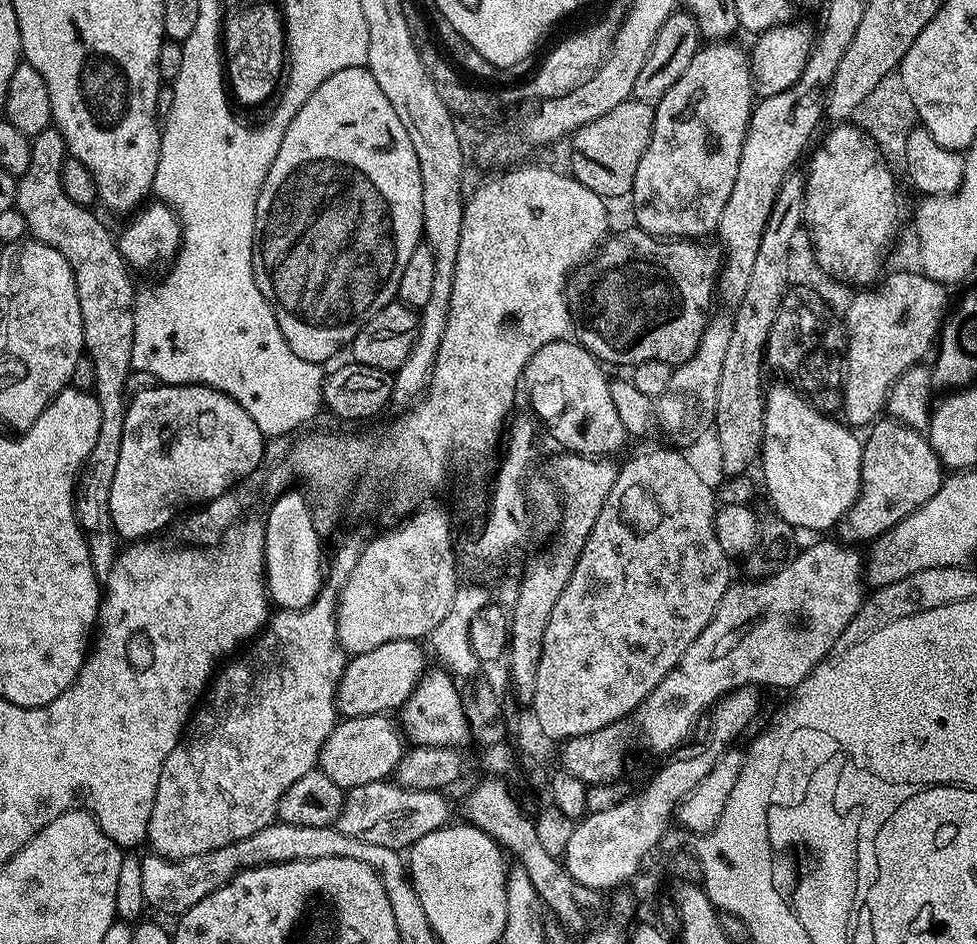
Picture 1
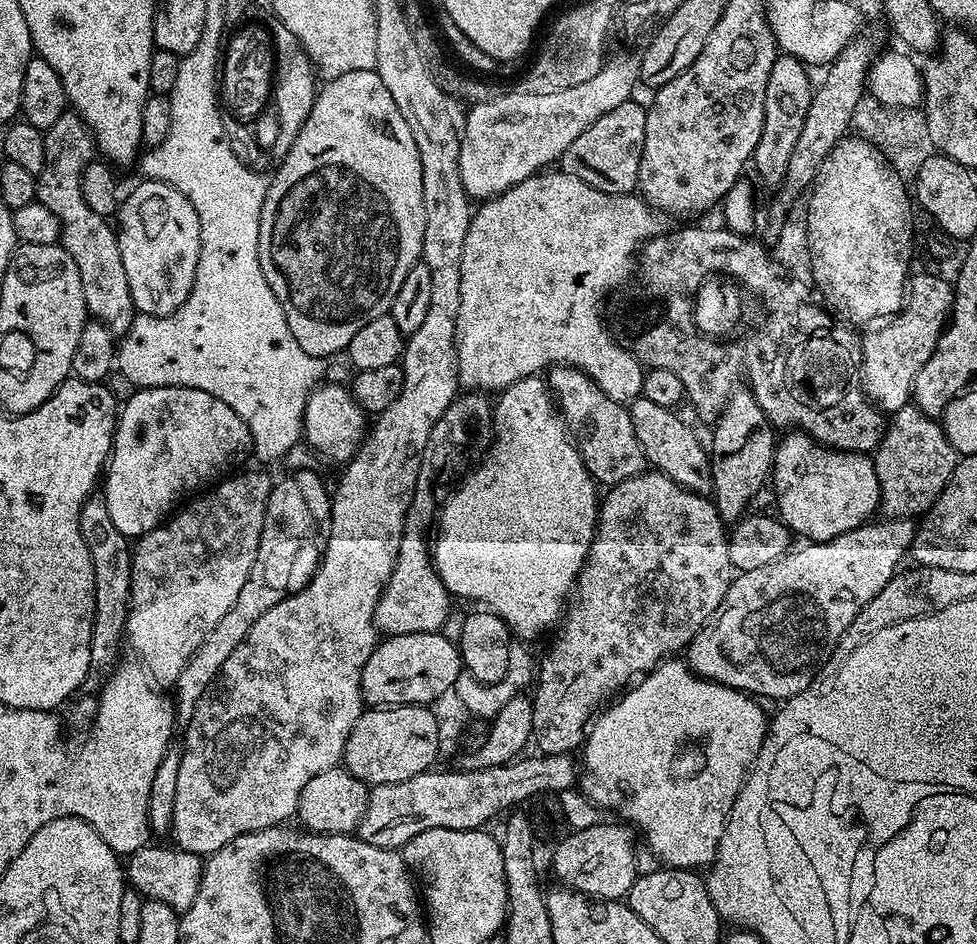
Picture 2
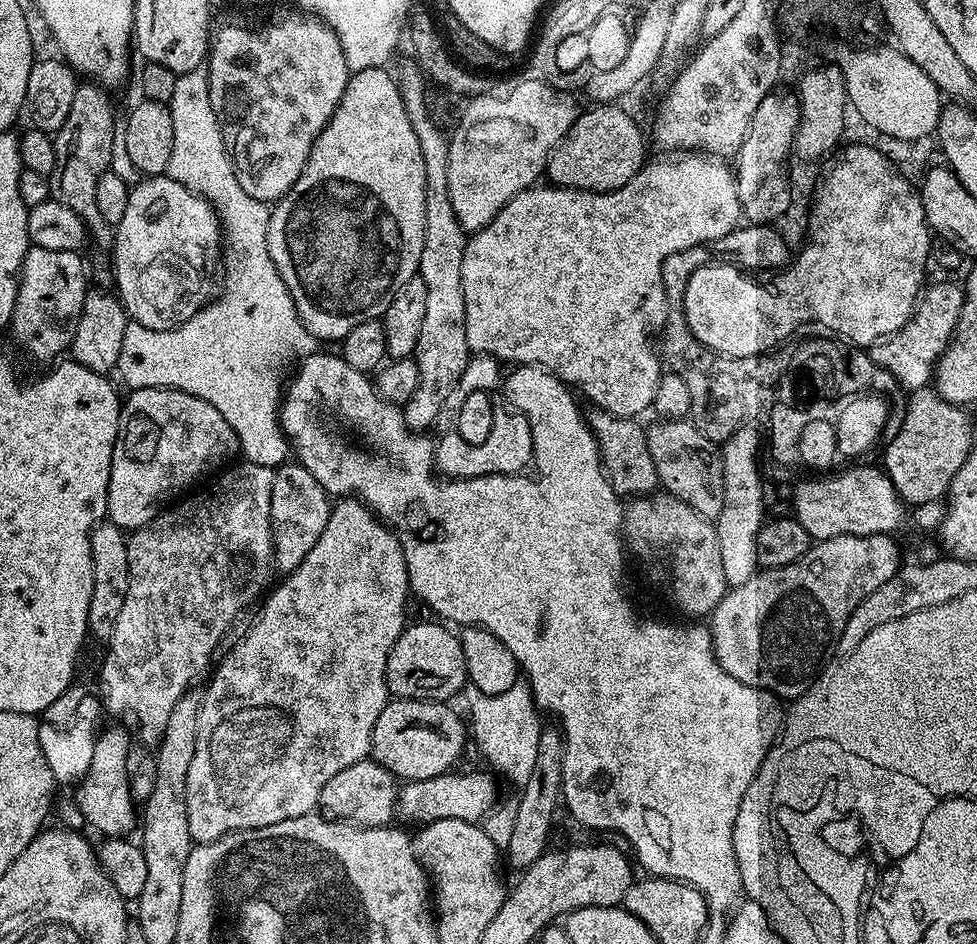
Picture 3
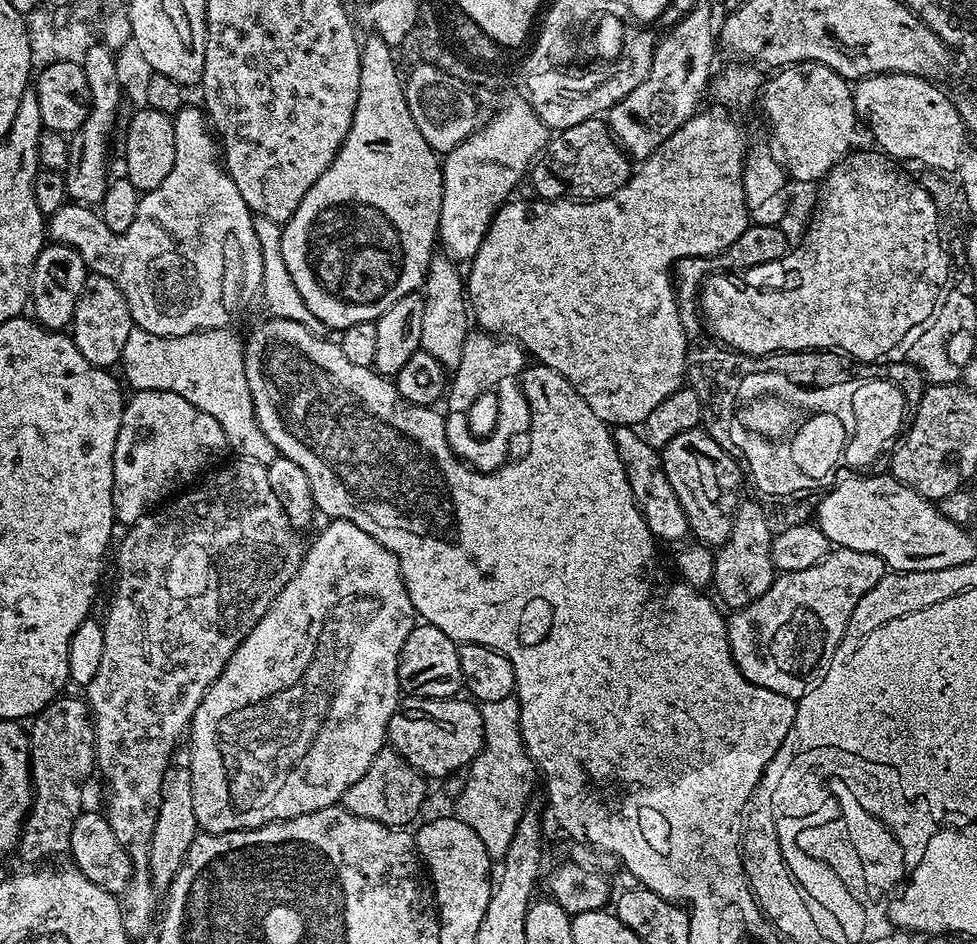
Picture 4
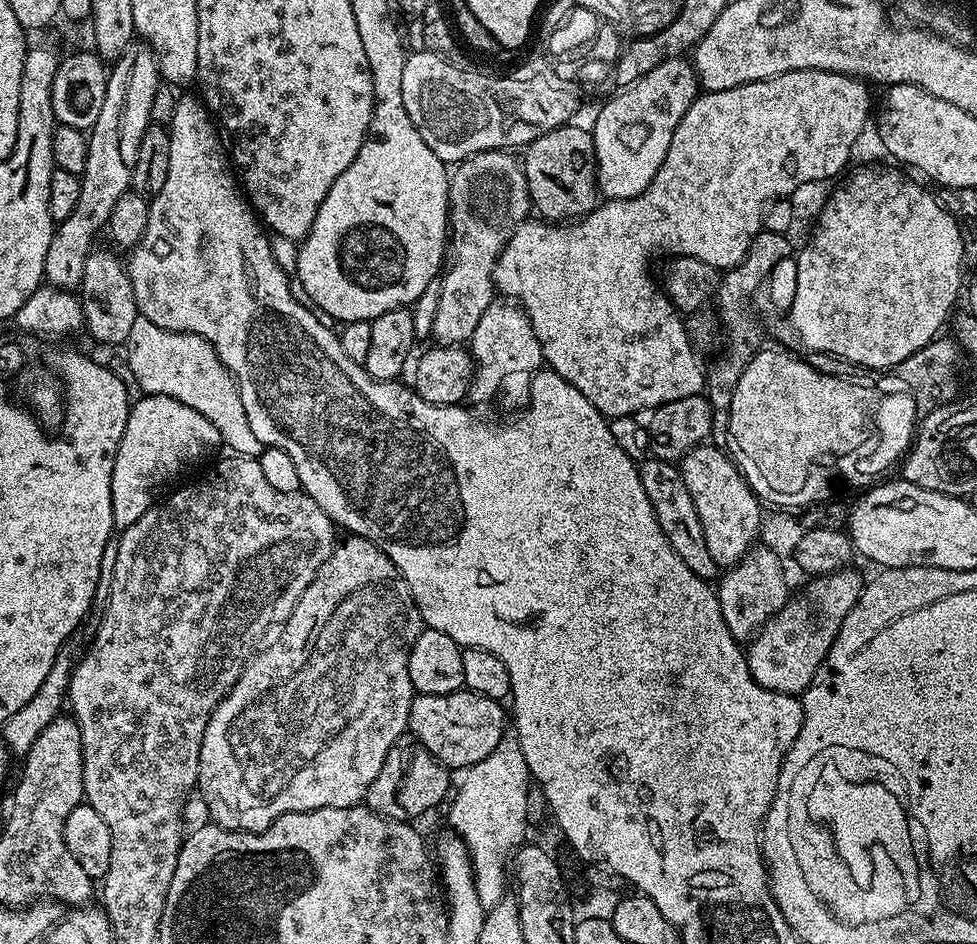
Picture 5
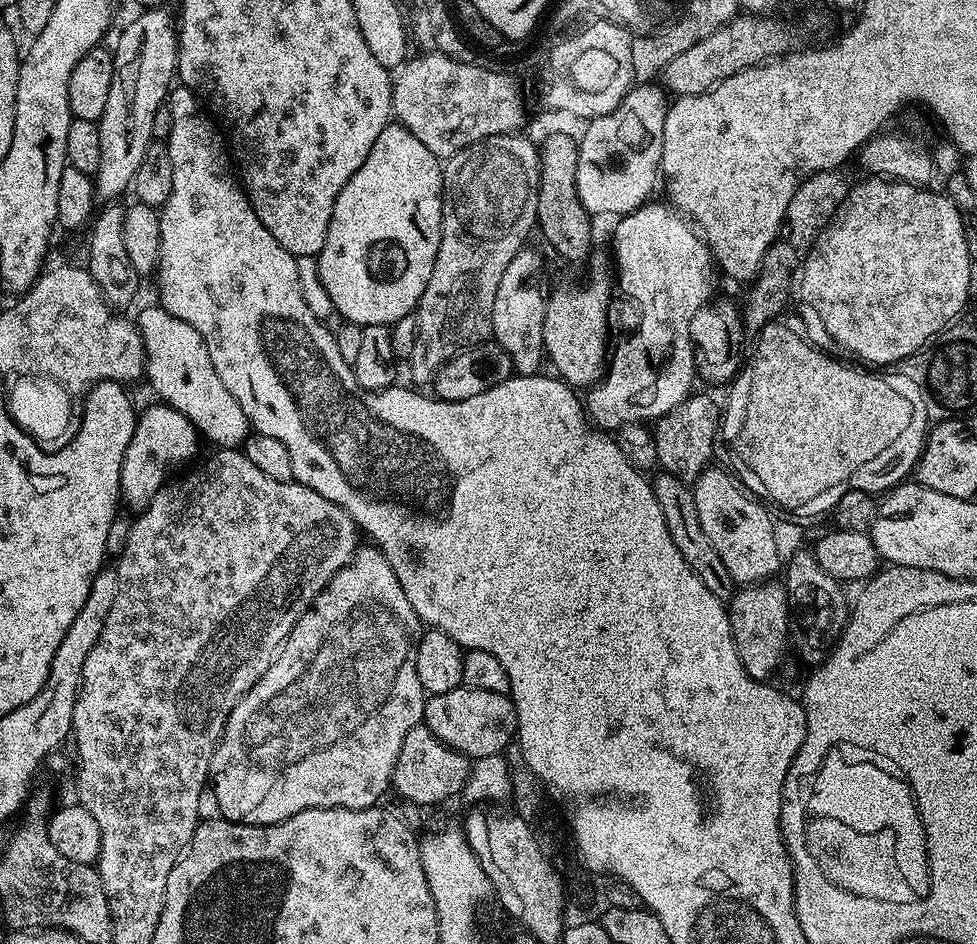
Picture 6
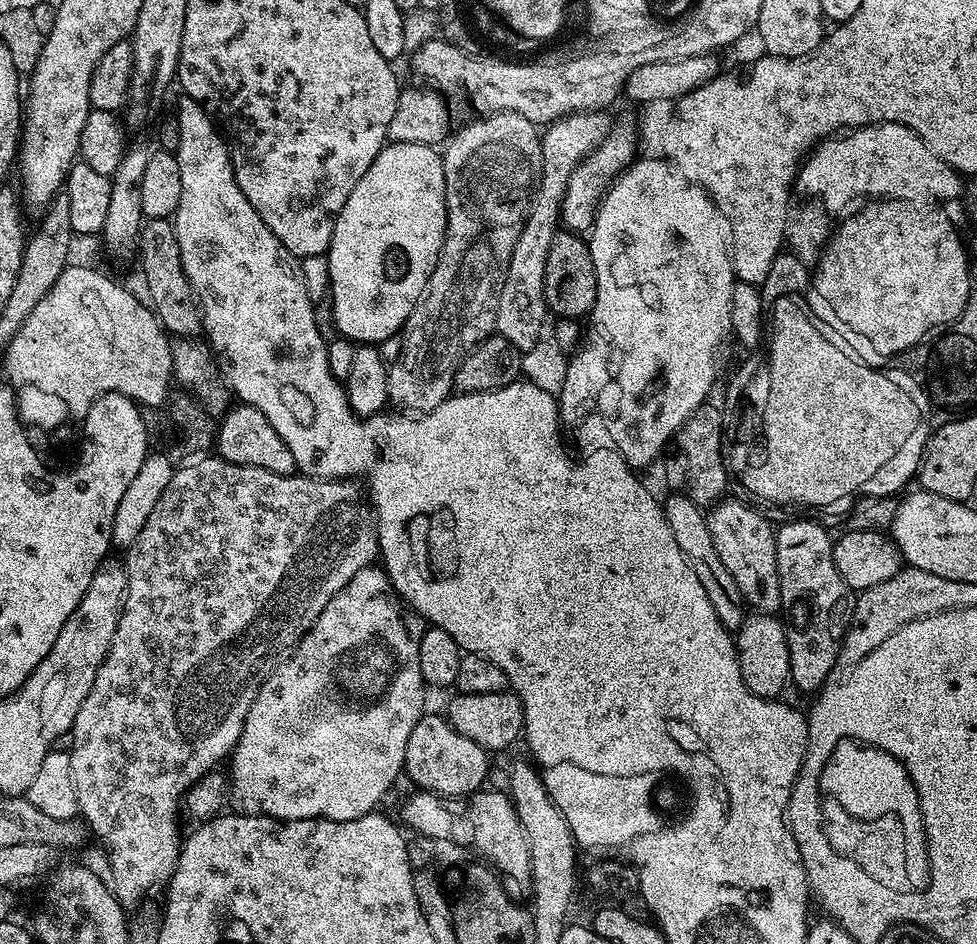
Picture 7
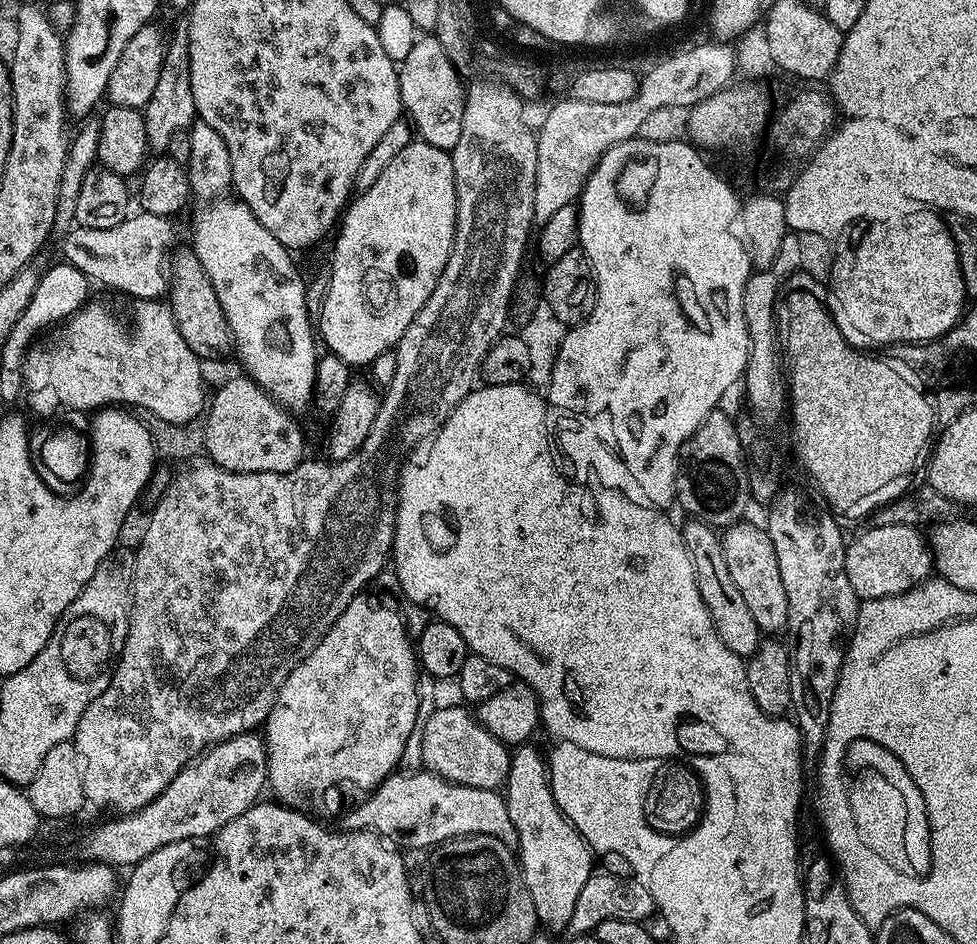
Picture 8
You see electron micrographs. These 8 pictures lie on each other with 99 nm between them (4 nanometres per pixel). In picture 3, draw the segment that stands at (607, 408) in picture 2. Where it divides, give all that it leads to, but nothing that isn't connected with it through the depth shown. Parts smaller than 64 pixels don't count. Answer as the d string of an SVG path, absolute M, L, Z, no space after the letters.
M593 407L591 411L592 413L590 411L587 413L586 419L596 439L600 460L608 474L608 481L616 491L617 497L635 498L655 493L660 479L654 470L654 458L650 458L645 425L643 423L640 425L639 419L615 416L601 408Z

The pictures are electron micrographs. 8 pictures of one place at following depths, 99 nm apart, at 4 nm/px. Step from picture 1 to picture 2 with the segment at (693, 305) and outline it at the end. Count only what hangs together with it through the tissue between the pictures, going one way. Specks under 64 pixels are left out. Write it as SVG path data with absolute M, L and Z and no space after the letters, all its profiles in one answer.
M723 226L680 228L671 232L644 241L638 253L641 304L618 336L645 369L671 370L682 382L687 403L692 403L697 418L712 426L720 419L726 402L741 383L736 377L740 356L736 356L736 352L726 352L723 343L704 335L694 326L692 305L696 291L706 278L717 274L724 278L733 276L741 285L745 280L768 284L768 280L776 276L776 258L767 243L751 240L751 235L731 232Z

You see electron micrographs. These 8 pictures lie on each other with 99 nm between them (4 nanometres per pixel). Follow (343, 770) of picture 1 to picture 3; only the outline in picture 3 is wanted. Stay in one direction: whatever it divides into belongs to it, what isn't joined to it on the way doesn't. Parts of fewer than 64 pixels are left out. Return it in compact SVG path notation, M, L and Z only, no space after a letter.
M389 699L382 714L378 714L378 722L374 722L371 759L404 782L447 773L451 764L463 757L466 743L465 721L461 713L459 716L448 706L431 700Z

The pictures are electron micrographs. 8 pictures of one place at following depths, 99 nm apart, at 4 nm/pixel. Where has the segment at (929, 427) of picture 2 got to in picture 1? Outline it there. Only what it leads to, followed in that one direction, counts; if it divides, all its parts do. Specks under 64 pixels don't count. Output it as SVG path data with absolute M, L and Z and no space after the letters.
M881 418L867 429L862 443L862 470L860 471L860 493L850 506L850 510L840 519L838 525L839 539L845 545L859 545L859 540L871 542L876 537L889 532L902 518L906 518L918 506L922 506L940 489L940 483L945 478L946 469L940 463L938 454L933 450L932 444L928 441L927 435L923 431L911 428L900 423L899 420L891 418Z

